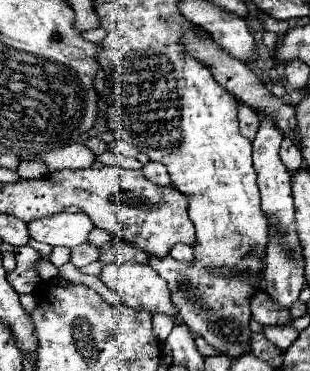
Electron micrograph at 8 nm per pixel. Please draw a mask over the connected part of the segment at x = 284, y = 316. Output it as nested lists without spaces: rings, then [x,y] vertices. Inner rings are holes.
[[[257,290],[253,294],[249,306],[251,306],[251,316],[259,324],[275,326],[275,324],[289,324],[291,322],[289,310],[279,310],[279,306],[269,298],[269,294],[265,294],[265,290]]]

